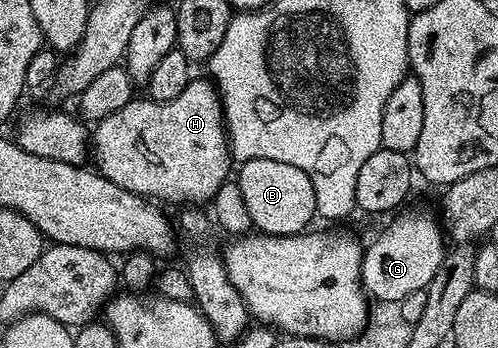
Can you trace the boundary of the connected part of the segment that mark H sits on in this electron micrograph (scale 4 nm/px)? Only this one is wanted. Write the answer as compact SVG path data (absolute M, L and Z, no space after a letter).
M190 80L189 85L183 87L183 95L175 95L175 99L170 101L128 101L119 107L119 111L96 122L91 133L91 153L97 156L96 168L100 173L111 179L111 183L146 199L156 199L158 202L178 201L181 207L201 207L204 201L205 204L212 202L215 191L219 191L219 187L230 180L231 154L221 94L217 92L217 86L212 80L204 80Z

